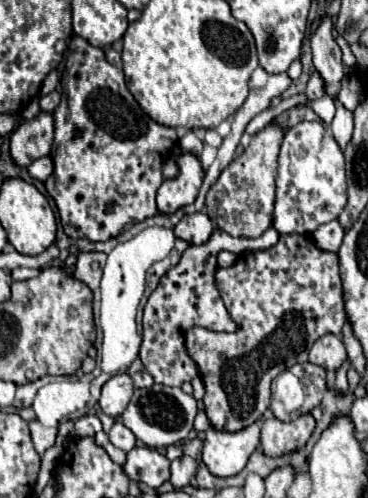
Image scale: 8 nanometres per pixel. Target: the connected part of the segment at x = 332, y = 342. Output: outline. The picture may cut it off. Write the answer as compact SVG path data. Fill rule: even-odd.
M325 334L315 340L309 350L309 362L323 366L325 370L337 370L347 360L345 346L339 336Z

